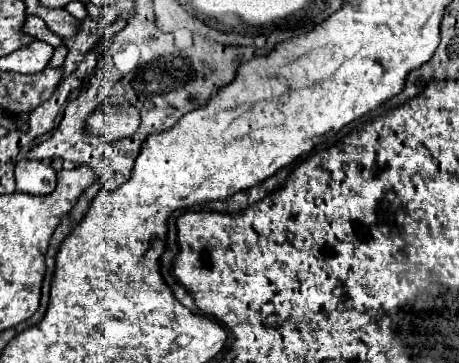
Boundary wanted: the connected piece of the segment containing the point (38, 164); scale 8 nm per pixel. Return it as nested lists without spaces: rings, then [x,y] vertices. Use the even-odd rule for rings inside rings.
[[[20,161],[16,165],[16,189],[30,195],[50,195],[56,189],[56,171],[42,161]]]

